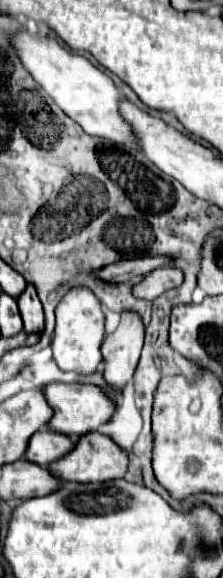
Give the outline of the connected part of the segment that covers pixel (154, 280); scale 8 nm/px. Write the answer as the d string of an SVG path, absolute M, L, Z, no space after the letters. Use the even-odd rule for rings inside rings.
M160 267L160 269L154 269L152 273L144 275L140 281L136 281L136 285L132 285L132 295L136 299L146 299L146 301L152 301L156 295L180 285L182 281L182 273L180 269L174 269L174 267Z

